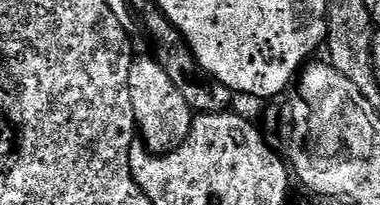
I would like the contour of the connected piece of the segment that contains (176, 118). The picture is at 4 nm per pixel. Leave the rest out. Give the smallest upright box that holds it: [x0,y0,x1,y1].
[128,55,196,154]

